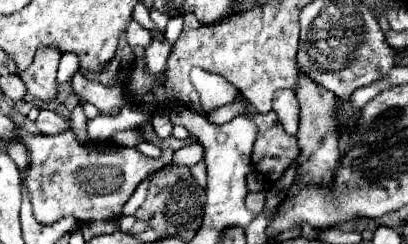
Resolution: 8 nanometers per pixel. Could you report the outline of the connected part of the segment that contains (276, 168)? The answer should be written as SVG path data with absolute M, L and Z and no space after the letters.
M273 110L267 114L251 114L251 120L259 126L253 148L255 172L265 178L267 184L275 184L299 156L297 138L283 130Z

